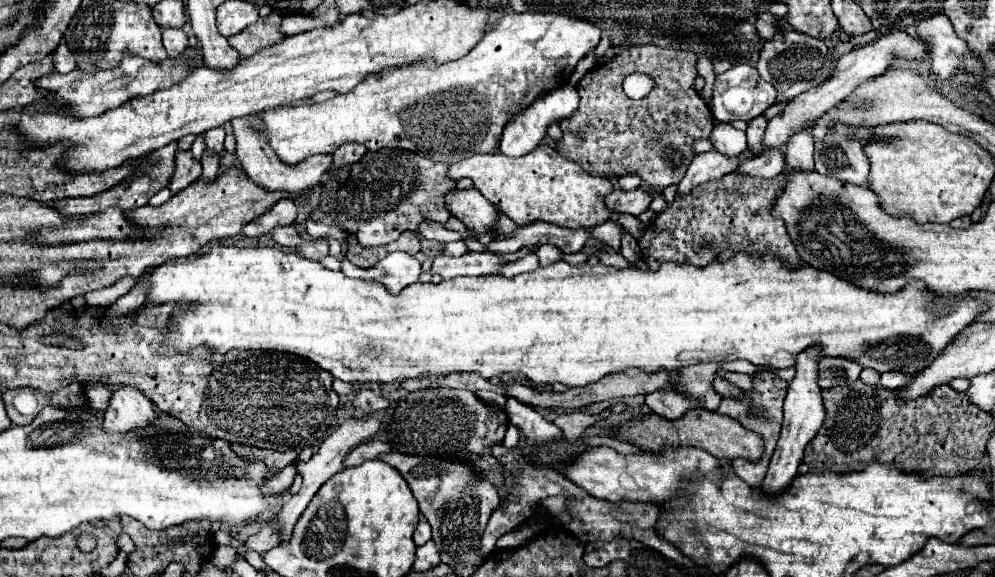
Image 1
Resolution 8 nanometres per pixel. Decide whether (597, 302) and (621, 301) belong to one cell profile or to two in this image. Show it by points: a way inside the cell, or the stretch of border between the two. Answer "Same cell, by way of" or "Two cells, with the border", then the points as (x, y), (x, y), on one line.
Same cell, by way of (609, 299)

